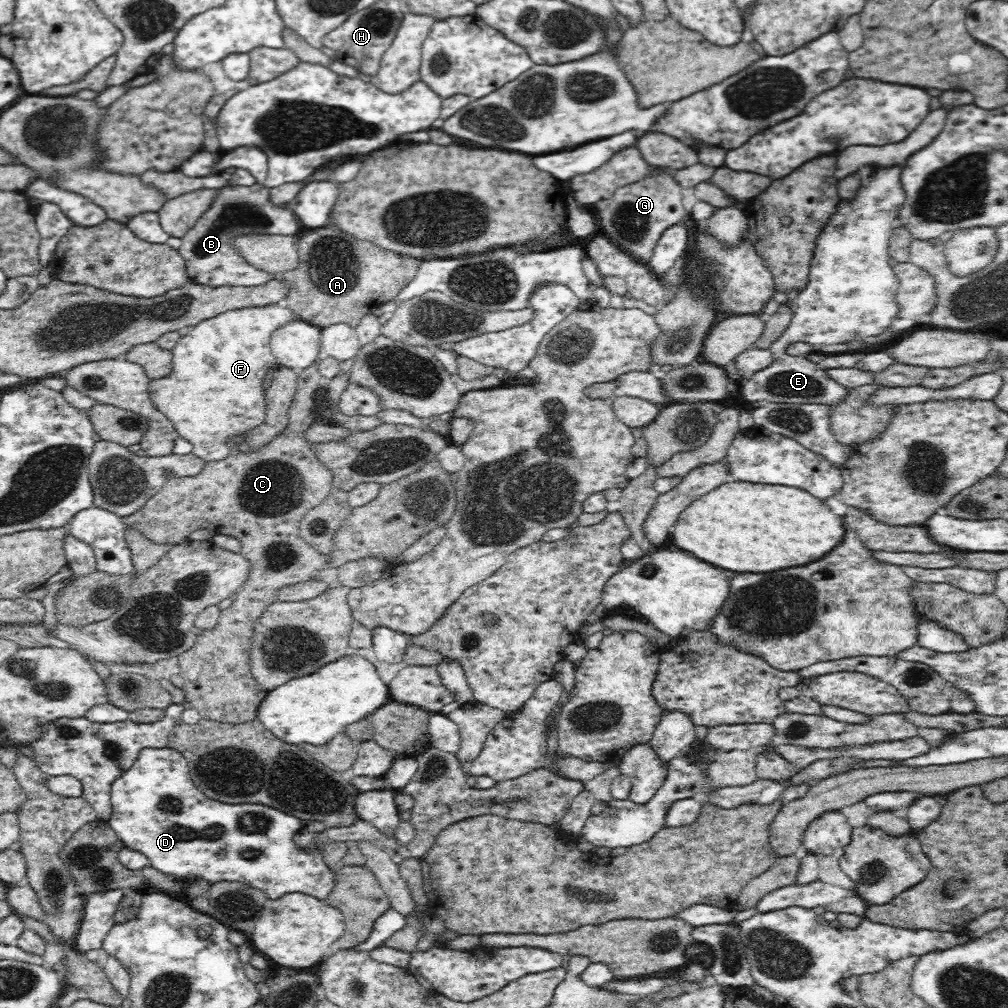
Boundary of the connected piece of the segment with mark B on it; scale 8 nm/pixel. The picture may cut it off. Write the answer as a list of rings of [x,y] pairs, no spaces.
[[[264,184],[252,186],[224,186],[217,190],[208,210],[198,218],[196,225],[181,239],[179,253],[186,260],[188,277],[206,286],[260,286],[276,275],[266,274],[245,262],[237,254],[235,239],[248,234],[297,236],[299,219],[291,208],[272,203],[269,188]]]

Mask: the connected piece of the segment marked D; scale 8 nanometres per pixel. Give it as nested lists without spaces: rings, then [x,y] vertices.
[[[161,747],[140,750],[138,759],[111,786],[111,807],[112,816],[107,821],[109,827],[126,847],[144,854],[151,866],[164,874],[178,878],[198,876],[210,883],[224,880],[243,882],[264,890],[270,898],[276,899],[288,892],[304,892],[325,900],[333,891],[333,869],[326,866],[321,851],[313,847],[300,849],[292,839],[305,828],[305,822],[266,805],[228,804],[208,798],[192,784],[186,758],[175,749]]]

